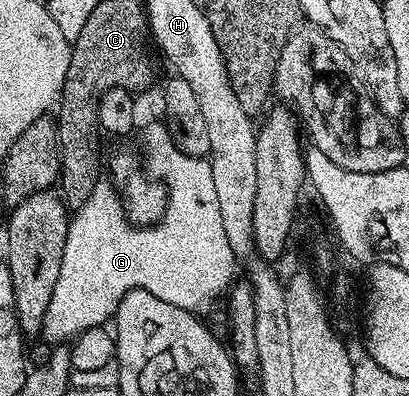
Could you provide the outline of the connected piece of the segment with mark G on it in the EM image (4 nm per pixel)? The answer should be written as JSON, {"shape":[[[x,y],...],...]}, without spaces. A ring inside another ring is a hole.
{"shape":[[[160,122],[150,123],[144,130],[142,149],[148,173],[168,188],[168,207],[162,221],[154,226],[137,226],[129,222],[123,201],[111,181],[96,183],[94,192],[90,192],[90,200],[78,207],[68,223],[62,272],[58,272],[58,284],[54,284],[54,296],[50,296],[50,308],[42,331],[43,341],[64,344],[86,328],[105,325],[115,315],[122,296],[131,290],[145,290],[158,296],[158,300],[166,300],[166,304],[201,312],[224,289],[225,293],[233,285],[232,273],[236,270],[238,259],[230,248],[230,240],[226,240],[222,211],[218,208],[218,195],[214,189],[214,172],[207,158],[190,156],[181,150],[173,133],[165,126]]]}

